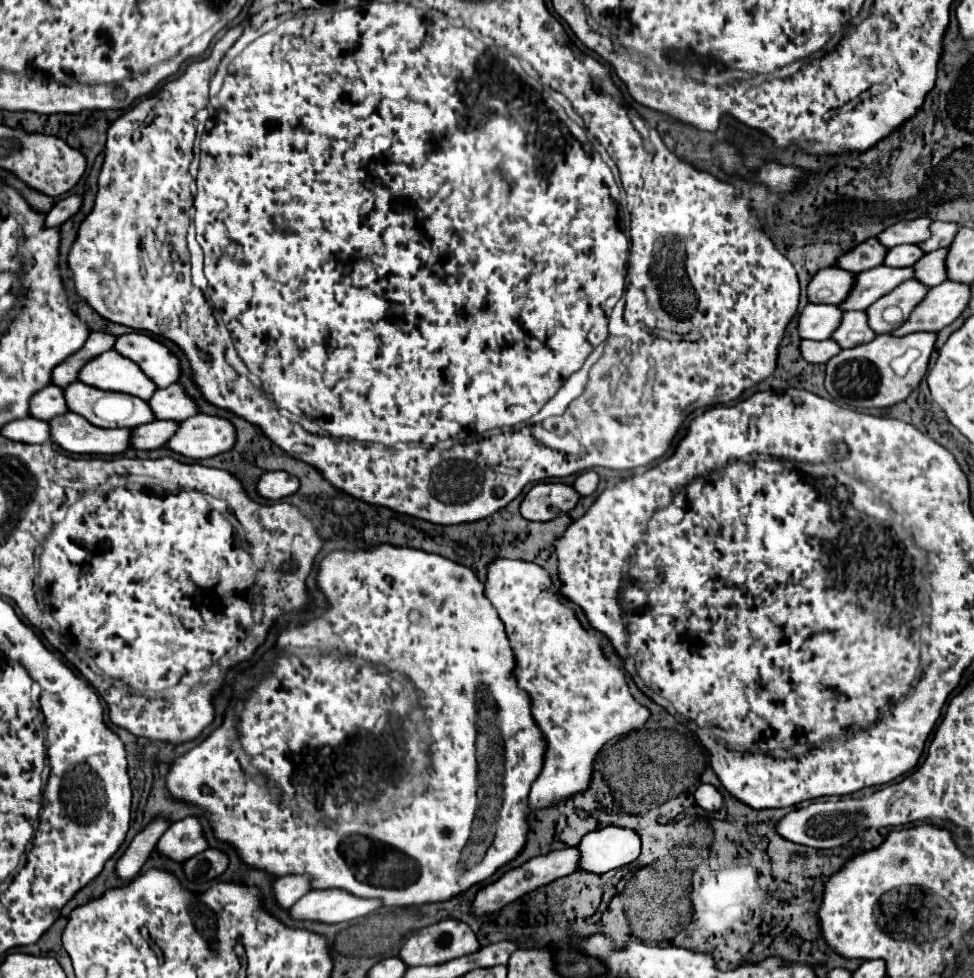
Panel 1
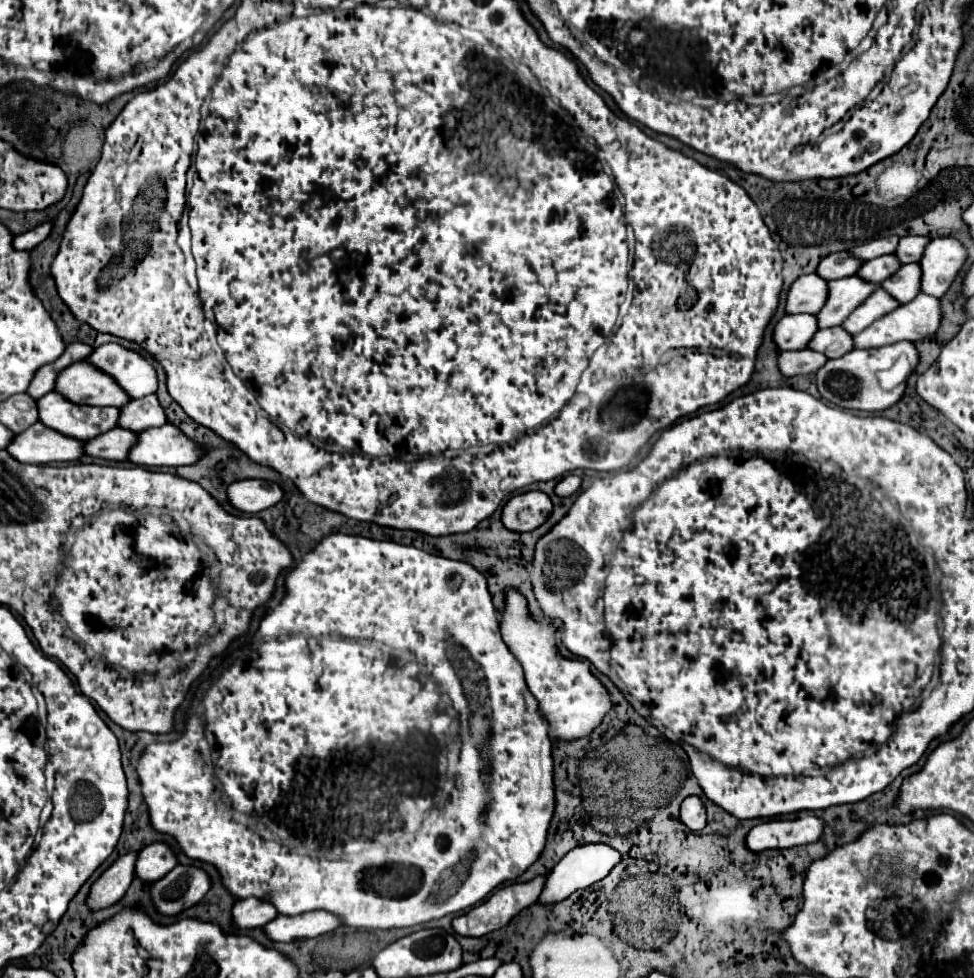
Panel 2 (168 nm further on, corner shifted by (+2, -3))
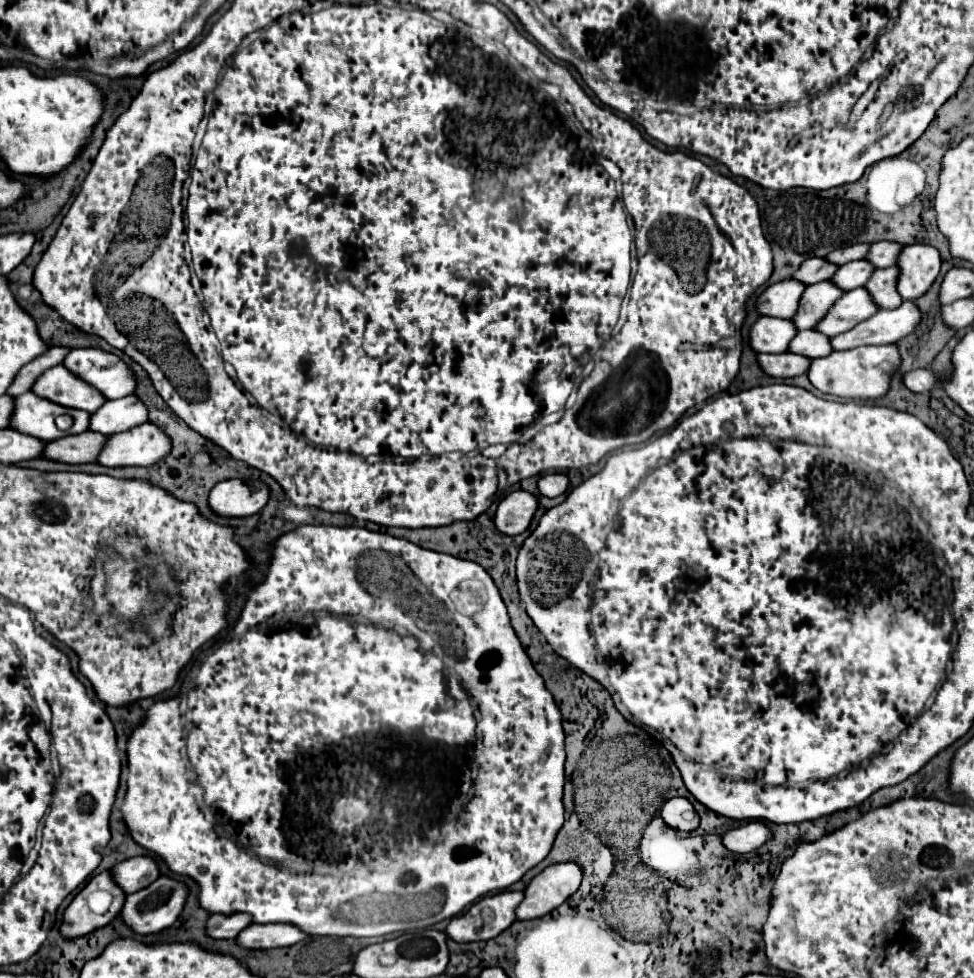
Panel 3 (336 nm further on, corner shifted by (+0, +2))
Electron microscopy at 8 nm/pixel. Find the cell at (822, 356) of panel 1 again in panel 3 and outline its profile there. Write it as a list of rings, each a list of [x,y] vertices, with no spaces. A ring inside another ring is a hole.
[[[759,354],[759,364],[765,374],[775,378],[795,378],[809,370],[811,358],[803,358],[801,354]]]

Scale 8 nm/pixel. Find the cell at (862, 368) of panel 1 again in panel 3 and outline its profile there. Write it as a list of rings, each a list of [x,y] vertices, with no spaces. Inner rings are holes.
[[[895,344],[885,346],[859,346],[845,352],[831,352],[825,358],[817,358],[811,362],[807,376],[815,388],[819,388],[823,394],[833,394],[839,398],[851,398],[851,400],[877,400],[887,394],[891,376],[881,372],[879,364],[883,360],[899,360],[899,350]]]

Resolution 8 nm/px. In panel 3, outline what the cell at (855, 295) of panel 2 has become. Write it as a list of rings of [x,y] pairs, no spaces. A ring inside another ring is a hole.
[[[831,280],[807,286],[807,290],[801,298],[799,310],[793,316],[795,326],[799,330],[815,328],[823,320],[823,314],[827,314],[827,310],[831,310],[831,306],[841,298],[843,292],[845,290],[839,290],[835,286],[835,282],[831,282]]]

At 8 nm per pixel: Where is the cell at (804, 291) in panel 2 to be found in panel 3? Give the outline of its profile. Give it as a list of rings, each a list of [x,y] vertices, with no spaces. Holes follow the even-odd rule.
[[[789,278],[777,284],[771,284],[759,298],[757,298],[757,310],[763,316],[775,316],[775,318],[791,318],[791,314],[785,312],[793,312],[799,310],[799,298],[803,296],[803,290],[807,288],[807,284]]]

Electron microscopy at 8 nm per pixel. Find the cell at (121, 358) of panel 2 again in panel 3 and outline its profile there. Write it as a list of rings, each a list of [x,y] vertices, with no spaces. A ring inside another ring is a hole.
[[[75,348],[67,354],[63,364],[73,374],[95,386],[107,400],[123,398],[135,392],[135,372],[117,354],[101,348]]]

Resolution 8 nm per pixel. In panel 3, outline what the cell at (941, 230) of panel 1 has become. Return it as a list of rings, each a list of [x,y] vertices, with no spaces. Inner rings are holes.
[[[877,242],[877,244],[871,244],[867,260],[871,260],[875,264],[875,268],[893,266],[893,264],[897,264],[899,250],[903,250],[903,244],[897,244],[897,242]]]

